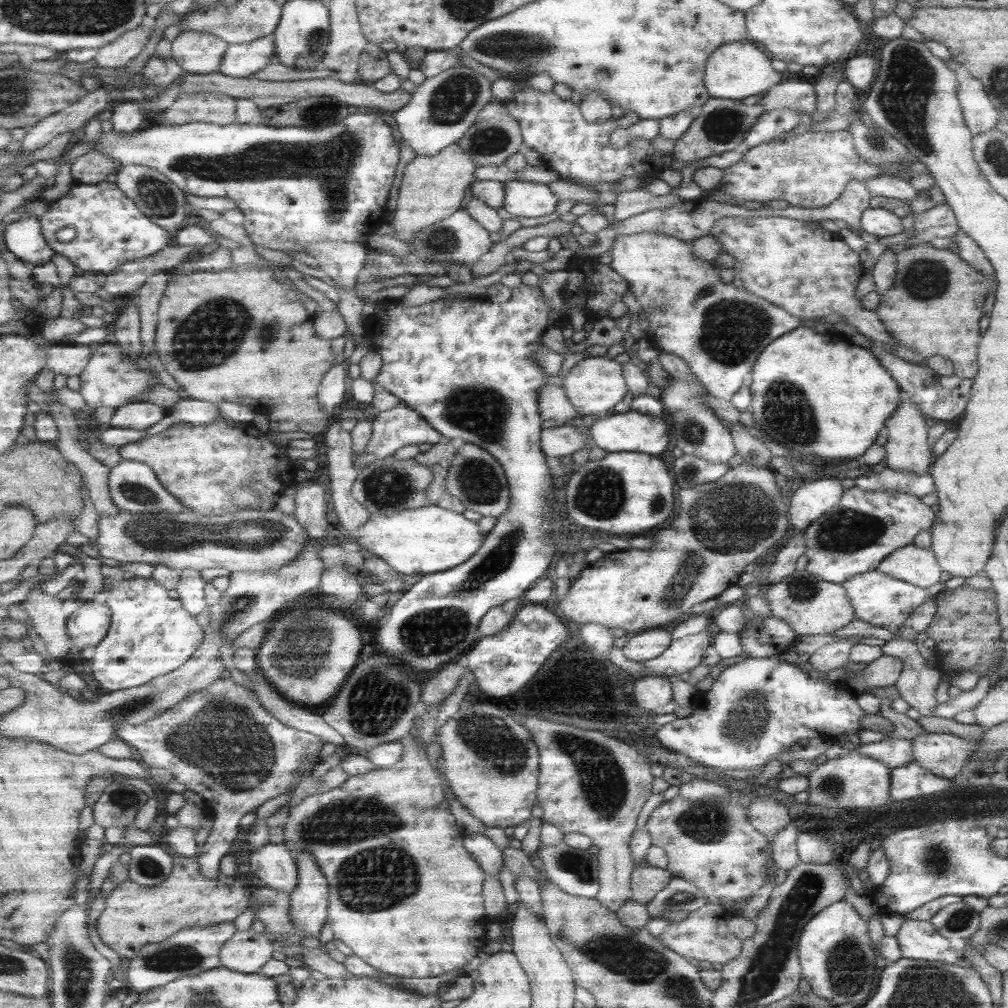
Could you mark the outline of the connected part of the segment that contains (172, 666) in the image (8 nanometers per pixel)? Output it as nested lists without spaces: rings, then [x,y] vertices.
[[[123,576],[114,588],[105,595],[107,606],[113,612],[113,625],[108,636],[97,646],[96,654],[90,661],[94,676],[103,688],[103,692],[116,692],[136,688],[168,675],[185,666],[200,650],[206,640],[206,630],[198,624],[194,616],[185,608],[182,601],[170,596],[170,590],[158,584],[154,578]]]

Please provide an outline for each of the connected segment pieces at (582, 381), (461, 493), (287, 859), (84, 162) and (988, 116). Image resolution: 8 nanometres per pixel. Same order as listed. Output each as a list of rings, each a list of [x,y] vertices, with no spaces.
[[[609,355],[602,357],[588,356],[569,370],[563,378],[563,389],[568,400],[577,408],[580,417],[603,417],[613,412],[614,406],[626,396],[627,384],[622,372],[622,364]]]
[[[466,443],[459,448],[451,466],[448,480],[448,492],[460,497],[468,509],[494,519],[502,516],[509,503],[507,480],[501,464],[483,448]]]
[[[284,842],[270,843],[260,850],[252,851],[251,873],[260,879],[261,884],[292,894],[300,882],[300,869],[297,856]]]
[[[94,149],[74,161],[73,176],[77,183],[102,184],[107,182],[110,174],[118,174],[122,167],[123,164],[114,157]]]
[[[962,69],[956,72],[958,84],[958,104],[962,110],[964,124],[973,136],[988,132],[1003,121],[998,110],[990,101],[989,94],[984,86],[976,79],[970,78],[969,74]]]

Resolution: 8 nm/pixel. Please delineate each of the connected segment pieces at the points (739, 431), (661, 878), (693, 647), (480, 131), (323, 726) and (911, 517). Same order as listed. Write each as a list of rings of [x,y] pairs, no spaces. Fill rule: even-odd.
[[[726,422],[726,426],[731,430],[736,455],[740,456],[742,462],[766,467],[773,459],[764,441],[750,435],[742,424],[733,425]]]
[[[642,864],[634,866],[631,872],[632,901],[646,905],[671,879],[671,874],[662,868],[652,868]]]
[[[710,623],[696,634],[674,639],[660,656],[642,663],[646,671],[640,679],[647,676],[679,677],[683,673],[690,672],[692,668],[702,664],[704,651],[712,646],[716,632],[716,626]]]
[[[499,102],[491,103],[481,112],[477,122],[460,140],[459,145],[466,152],[471,153],[478,167],[500,166],[505,164],[511,156],[524,149],[524,141],[518,122],[508,114],[506,107]]]
[[[261,671],[245,675],[253,682],[253,690],[261,698],[265,707],[269,708],[281,721],[302,731],[316,733],[327,744],[346,743],[345,736],[324,718],[322,712],[289,701]]]
[[[857,486],[846,489],[836,506],[808,525],[805,533],[810,575],[832,583],[877,569],[894,550],[912,544],[919,532],[931,530],[936,514],[920,498],[904,492],[866,492]]]

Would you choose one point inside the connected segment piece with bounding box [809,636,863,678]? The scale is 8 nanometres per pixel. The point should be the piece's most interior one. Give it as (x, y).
(828, 657)

